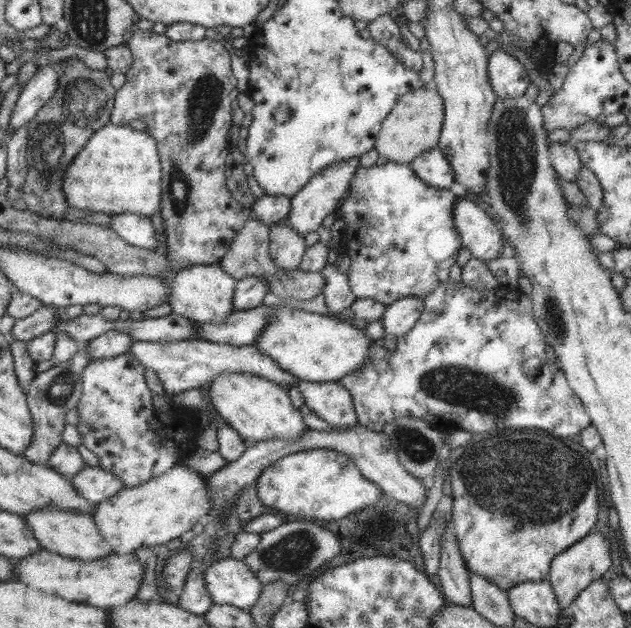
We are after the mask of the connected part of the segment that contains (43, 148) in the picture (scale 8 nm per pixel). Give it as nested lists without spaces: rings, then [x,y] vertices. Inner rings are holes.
[[[77,58],[65,60],[68,62],[64,63],[64,75],[59,76],[59,88],[27,125],[29,142],[25,161],[28,169],[20,197],[29,212],[55,220],[67,220],[65,214],[71,210],[67,195],[63,195],[67,166],[73,162],[75,154],[83,150],[95,129],[109,122],[116,92],[104,71],[91,70]]]

